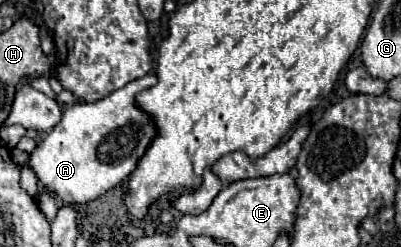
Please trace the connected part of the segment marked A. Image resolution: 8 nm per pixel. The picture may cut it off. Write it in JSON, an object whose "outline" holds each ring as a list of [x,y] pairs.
{"outline":[[[145,75],[109,93],[101,101],[69,105],[63,111],[63,119],[29,155],[27,165],[37,175],[41,185],[49,193],[55,193],[63,205],[83,205],[95,201],[127,179],[155,135],[149,117],[135,107],[135,95],[155,83],[155,75]]]}

